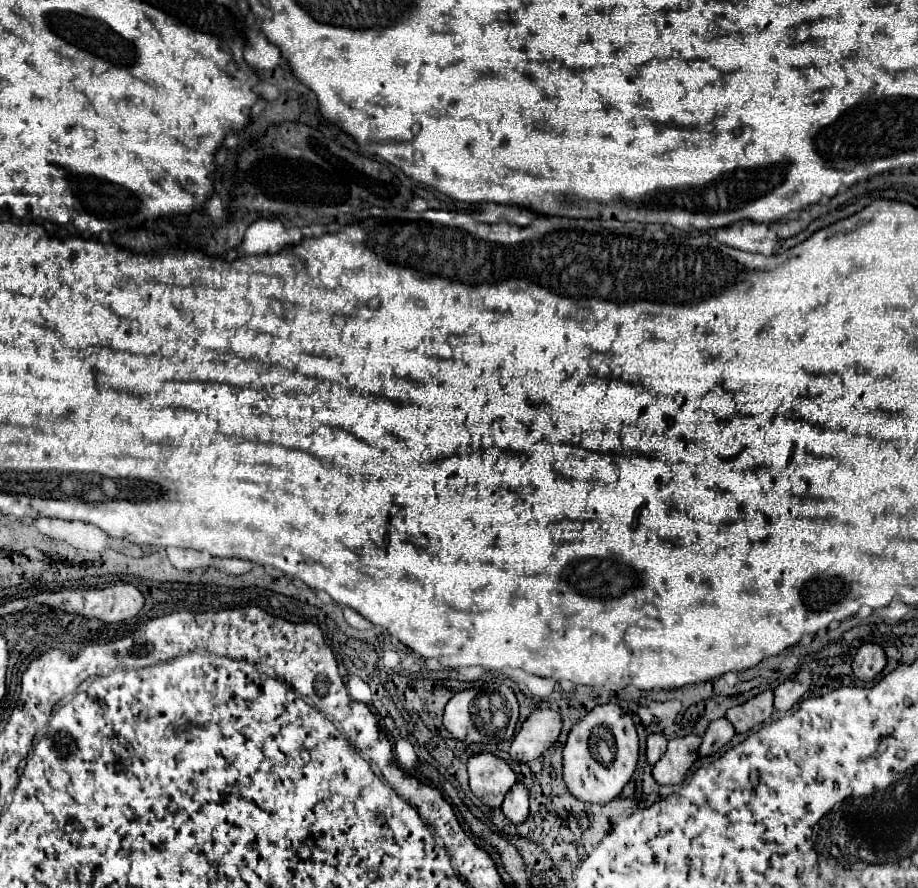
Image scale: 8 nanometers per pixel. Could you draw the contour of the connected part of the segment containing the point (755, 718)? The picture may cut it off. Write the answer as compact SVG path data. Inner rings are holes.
M767 690L757 698L745 702L743 706L735 706L727 712L727 718L733 722L737 732L747 732L755 724L769 720L773 714L773 692Z

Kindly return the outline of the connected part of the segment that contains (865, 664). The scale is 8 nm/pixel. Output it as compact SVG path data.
M863 642L857 650L857 654L853 656L853 674L859 680L873 680L875 676L881 674L881 670L885 668L885 652L881 644L875 642Z

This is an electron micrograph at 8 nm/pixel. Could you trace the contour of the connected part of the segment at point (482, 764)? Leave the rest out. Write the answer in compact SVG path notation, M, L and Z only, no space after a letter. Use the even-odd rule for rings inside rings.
M479 752L469 758L469 784L475 796L479 796L487 806L499 808L507 790L517 782L511 766L491 752Z

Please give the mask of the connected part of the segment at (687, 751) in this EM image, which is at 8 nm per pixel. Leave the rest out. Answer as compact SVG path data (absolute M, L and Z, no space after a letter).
M697 734L669 740L667 752L653 766L653 778L665 786L681 784L687 770L693 766L693 762L699 756L699 746L701 746L701 736Z

